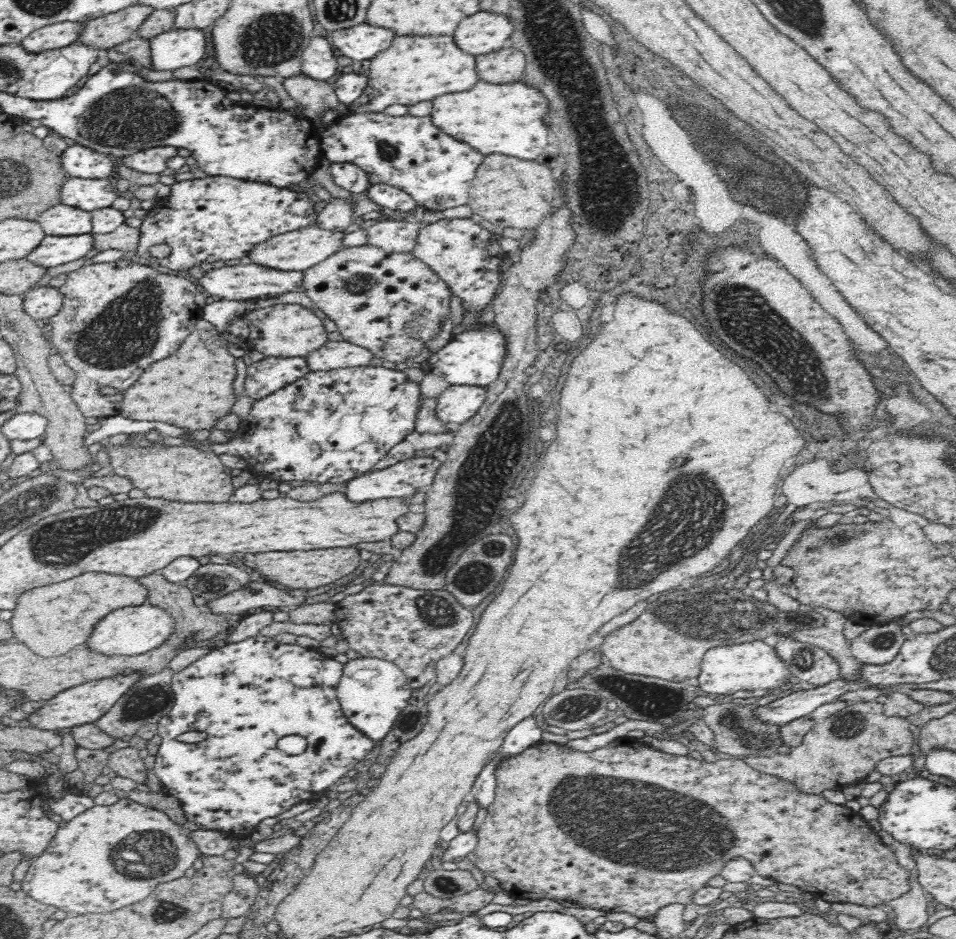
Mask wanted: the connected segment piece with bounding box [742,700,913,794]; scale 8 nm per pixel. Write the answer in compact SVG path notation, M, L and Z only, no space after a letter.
M876 700L868 703L851 703L828 719L819 720L804 736L800 746L792 748L789 755L780 753L774 756L745 756L743 761L757 771L764 772L794 783L798 789L806 793L821 793L828 789L841 790L858 778L869 779L874 775L876 763L881 760L908 754L912 746L912 733L908 730L908 720L900 716L884 716L883 704Z

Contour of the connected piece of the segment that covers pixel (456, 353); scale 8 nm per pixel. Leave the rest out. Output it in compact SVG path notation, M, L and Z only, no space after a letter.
M492 323L484 326L480 332L466 330L456 335L448 344L428 359L431 373L447 380L452 386L484 387L492 384L498 376L506 356L504 337Z

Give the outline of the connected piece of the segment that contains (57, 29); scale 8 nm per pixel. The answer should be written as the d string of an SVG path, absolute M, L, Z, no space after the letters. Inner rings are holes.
M80 22L52 24L31 32L19 44L26 53L30 54L60 49L75 43L81 28Z

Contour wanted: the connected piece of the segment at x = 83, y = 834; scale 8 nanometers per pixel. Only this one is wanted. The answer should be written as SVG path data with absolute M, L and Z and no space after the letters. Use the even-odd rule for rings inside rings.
M128 797L121 798L113 805L95 804L94 808L75 816L58 829L46 852L28 866L21 890L35 901L68 912L68 916L112 912L112 904L116 902L118 908L124 908L148 898L150 892L155 891L154 888L185 876L186 870L195 866L202 852L190 833L188 828L172 820L164 810L132 801Z

